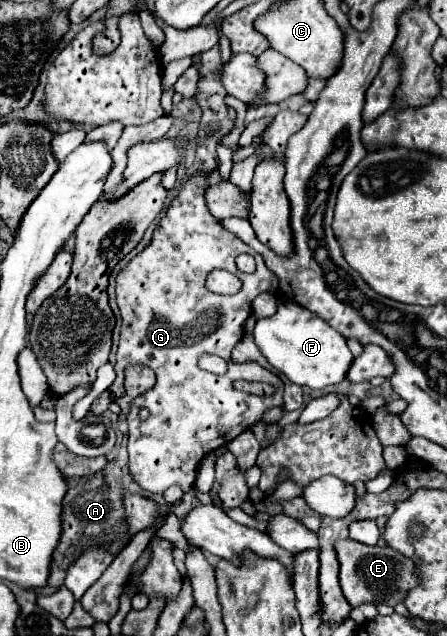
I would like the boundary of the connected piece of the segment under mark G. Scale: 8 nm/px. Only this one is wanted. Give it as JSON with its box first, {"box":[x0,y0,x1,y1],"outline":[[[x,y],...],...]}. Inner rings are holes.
{"box":[109,170,283,494],"outline":[[[197,170],[187,178],[187,182],[181,186],[179,194],[169,204],[165,216],[159,220],[159,224],[153,232],[151,244],[141,254],[137,254],[117,276],[117,304],[119,304],[121,316],[123,316],[123,326],[121,326],[121,340],[119,340],[117,362],[115,362],[117,378],[109,390],[115,396],[125,394],[123,370],[127,364],[145,364],[157,374],[157,384],[153,386],[153,390],[133,398],[129,404],[129,414],[127,414],[129,472],[131,472],[133,480],[151,494],[163,494],[169,486],[181,486],[181,490],[187,494],[193,488],[197,468],[207,454],[229,444],[235,436],[245,432],[251,424],[259,422],[259,418],[265,410],[269,410],[273,406],[283,406],[283,382],[279,376],[265,370],[257,362],[235,364],[231,360],[231,350],[245,334],[243,326],[245,326],[247,318],[251,316],[253,298],[261,292],[275,294],[279,288],[279,280],[277,280],[277,276],[273,276],[273,272],[265,266],[263,258],[253,248],[249,248],[241,238],[237,238],[215,216],[209,214],[209,208],[205,204],[205,190],[209,188],[207,178],[209,178],[209,174],[205,170]],[[243,252],[251,254],[257,260],[257,270],[253,274],[243,274],[235,266],[235,258]],[[215,268],[235,274],[243,282],[241,290],[233,296],[219,296],[219,294],[209,292],[205,288],[205,278]],[[203,352],[225,358],[227,372],[223,375],[214,375],[201,370],[198,360]],[[237,380],[267,382],[275,388],[275,394],[253,396],[253,394],[239,392],[233,388],[233,382],[237,382]],[[141,408],[149,410],[147,420],[139,418]]]}

